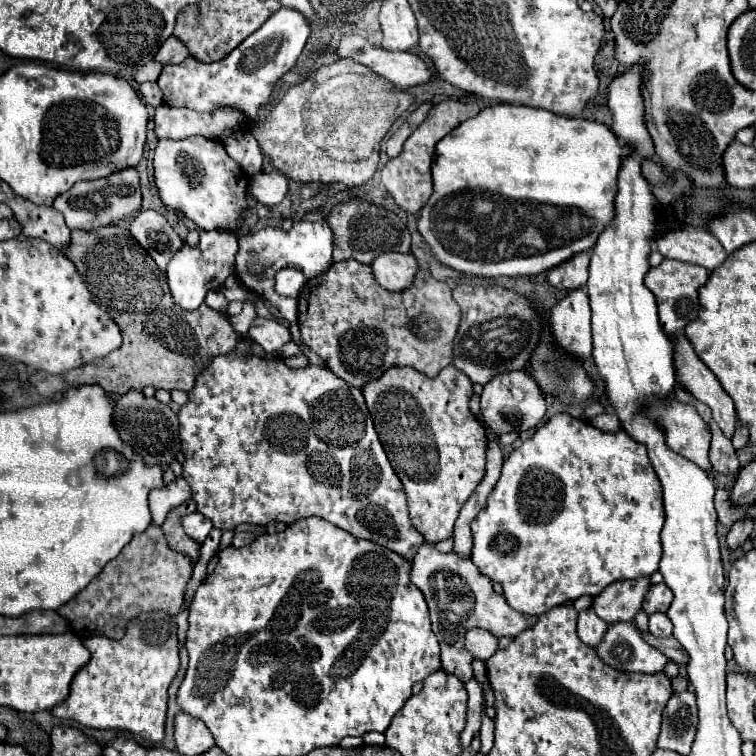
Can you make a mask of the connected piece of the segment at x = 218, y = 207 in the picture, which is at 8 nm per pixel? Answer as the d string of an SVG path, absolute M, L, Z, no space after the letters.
M187 137L185 141L159 141L153 157L155 187L161 201L177 211L183 211L197 227L237 229L237 219L247 207L247 175L227 155L223 143L205 137Z

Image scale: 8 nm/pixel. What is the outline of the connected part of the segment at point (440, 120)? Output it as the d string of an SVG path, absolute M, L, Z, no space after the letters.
M445 99L441 103L437 103L427 119L411 133L411 137L405 141L403 151L389 159L385 163L385 167L381 169L381 181L385 185L385 189L389 191L389 195L395 199L395 203L405 211L405 213L415 213L419 215L423 205L429 201L431 193L433 193L433 185L431 185L431 161L433 161L433 153L435 153L435 145L439 139L443 139L447 133L451 133L459 123L463 123L465 119L471 119L479 113L479 107L475 103L461 103L461 101L451 101Z

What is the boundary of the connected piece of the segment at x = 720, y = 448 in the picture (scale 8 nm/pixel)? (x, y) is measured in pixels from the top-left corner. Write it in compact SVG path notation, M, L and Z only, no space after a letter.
M713 420L710 422L710 429L712 432L711 463L713 463L713 469L717 473L723 473L723 475L737 473L739 461L737 461L735 447L732 446L730 439L723 435L721 429Z

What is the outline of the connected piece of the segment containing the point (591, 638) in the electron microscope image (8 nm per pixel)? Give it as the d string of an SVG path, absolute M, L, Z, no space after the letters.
M583 609L579 611L579 621L577 621L577 635L579 639L589 645L589 647L595 647L601 639L603 639L603 633L607 631L607 623L603 623L593 609Z

